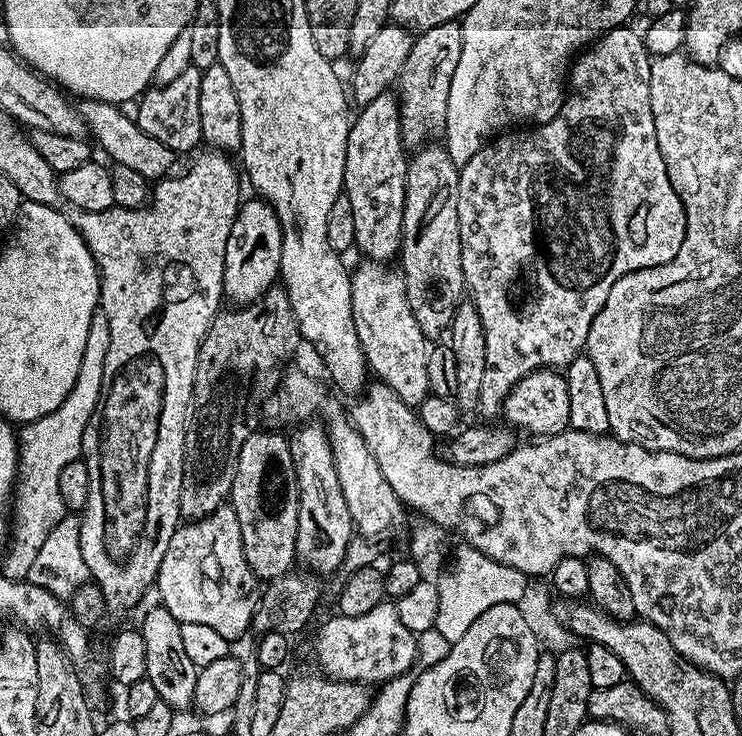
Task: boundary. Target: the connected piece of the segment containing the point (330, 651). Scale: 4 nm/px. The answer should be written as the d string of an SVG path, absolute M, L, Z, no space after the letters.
M391 603L374 606L370 614L362 614L358 618L339 614L333 616L333 620L321 626L316 636L316 660L320 663L319 671L325 677L356 686L372 686L372 683L387 682L413 671L417 637L402 626Z

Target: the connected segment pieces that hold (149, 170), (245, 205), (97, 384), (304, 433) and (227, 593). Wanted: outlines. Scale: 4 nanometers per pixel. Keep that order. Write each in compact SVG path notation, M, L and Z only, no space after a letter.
M81 99L78 107L80 117L84 119L87 135L94 141L99 151L101 148L109 156L112 164L130 166L130 170L138 170L138 174L142 174L150 182L165 179L166 174L173 171L172 163L178 160L177 153L162 146L162 142L158 142L155 138L150 138L150 134L142 134L135 119L129 113L127 116L123 107L107 104L101 100L86 99Z
M263 198L245 199L241 203L238 214L234 218L234 226L230 226L230 238L226 238L226 262L224 263L224 295L232 306L253 304L261 300L265 294L280 280L280 263L282 262L282 226L278 222L278 214Z
M98 314L90 324L90 338L86 338L82 366L78 366L78 378L66 402L62 402L54 414L46 414L19 429L20 466L16 470L14 495L10 501L10 535L6 541L8 549L4 552L2 567L2 573L10 580L27 581L38 550L42 550L50 530L54 530L54 526L58 526L66 514L62 490L58 490L58 480L66 466L81 459L82 434L86 434L86 426L100 404L102 378L109 350L110 322L103 314Z
M304 422L299 427L296 433L288 436L298 482L296 558L309 573L325 578L331 572L339 573L343 569L346 550L354 539L354 521L350 518L350 506L346 506L346 498L342 494L342 482L338 482L327 427L320 422Z
M225 502L221 508L214 510L195 526L177 528L174 538L170 538L170 546L166 550L166 558L162 558L162 566L156 575L155 591L160 591L159 603L181 624L197 624L210 626L210 630L218 630L222 638L229 642L252 628L252 618L256 615L258 603L258 577L250 570L246 562L246 554L242 546L242 530L238 526L238 514L231 503Z

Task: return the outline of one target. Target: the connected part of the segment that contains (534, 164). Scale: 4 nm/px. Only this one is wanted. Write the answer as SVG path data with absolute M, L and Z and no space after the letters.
M632 26L611 28L587 50L575 57L570 68L570 91L565 95L560 113L550 122L537 124L527 130L508 130L488 141L470 162L460 168L458 182L458 230L462 242L462 274L467 295L472 304L462 302L456 308L450 329L450 347L454 350L454 362L458 377L458 390L454 397L461 413L468 414L480 404L481 417L499 417L504 411L504 400L510 390L531 372L564 370L575 356L585 351L590 326L602 310L610 286L631 272L643 268L662 266L682 250L682 238L686 238L686 210L666 174L666 162L662 150L658 150L658 134L654 130L654 114L650 106L650 66L653 57L648 55L643 35Z

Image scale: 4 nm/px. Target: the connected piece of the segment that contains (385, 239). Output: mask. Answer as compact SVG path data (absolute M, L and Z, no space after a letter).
M389 90L378 94L374 102L363 105L357 112L360 113L357 116L355 113L348 130L343 191L350 198L350 206L354 206L355 247L361 248L369 261L392 262L400 251L409 162L400 137L397 93Z

